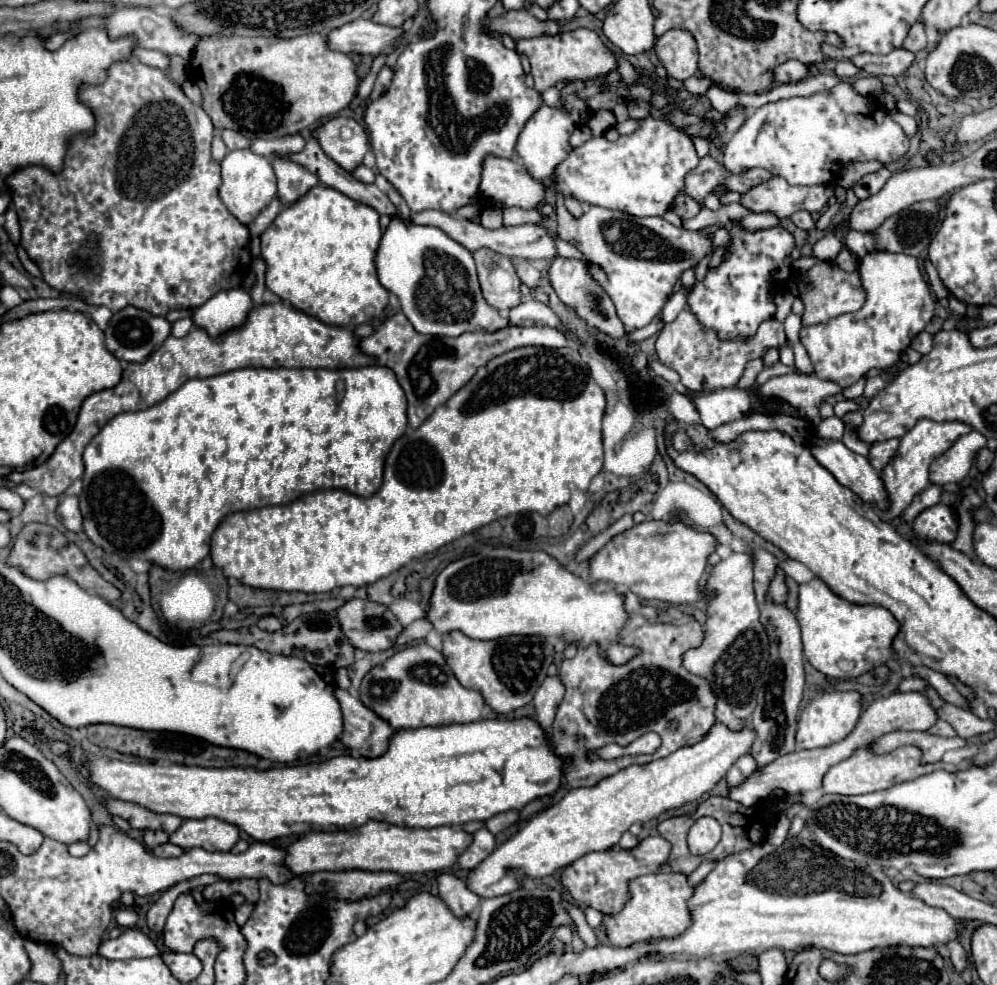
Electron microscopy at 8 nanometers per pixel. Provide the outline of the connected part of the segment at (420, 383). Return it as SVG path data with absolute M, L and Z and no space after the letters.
M404 313L392 315L380 329L368 339L360 339L360 347L364 353L374 355L378 365L392 369L402 385L408 399L408 423L410 427L420 427L430 413L444 405L470 377L474 377L476 369L486 365L492 357L502 355L516 347L540 345L540 347L566 347L568 339L550 327L508 327L498 333L464 333L456 339L438 339L432 335L418 333Z

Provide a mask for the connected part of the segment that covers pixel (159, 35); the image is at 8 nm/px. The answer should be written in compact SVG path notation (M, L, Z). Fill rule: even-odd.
M122 7L114 17L104 19L106 29L110 29L110 37L122 37L122 33L134 33L138 41L142 41L144 49L158 49L166 55L180 55L186 61L192 57L196 43L200 41L200 35L196 33L184 33L182 27L170 17L170 15L158 15L148 7Z

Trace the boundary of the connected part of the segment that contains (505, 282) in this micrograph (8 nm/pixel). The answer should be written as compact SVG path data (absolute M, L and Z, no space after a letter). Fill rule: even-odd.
M478 249L478 253L474 253L474 261L478 267L482 295L494 309L506 313L522 303L520 279L506 255L490 249Z

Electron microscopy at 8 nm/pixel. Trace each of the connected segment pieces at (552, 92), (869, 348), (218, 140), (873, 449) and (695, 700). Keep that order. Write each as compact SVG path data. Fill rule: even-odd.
M556 87L546 89L546 91L542 93L542 97L544 97L544 103L546 103L548 107L562 107L562 105L564 105L562 93L560 93L560 89L556 89Z
M872 251L860 259L860 279L866 291L862 309L800 331L800 341L812 359L816 377L834 381L842 389L854 385L870 369L886 369L900 363L904 349L934 317L930 285L916 257Z
M216 133L214 139L212 139L212 157L220 163L226 153L228 153L228 149L226 149L226 145L224 145L224 141L222 141L222 137L220 137L220 133Z
M886 439L886 441L878 441L870 445L870 453L868 453L868 461L876 471L882 471L884 465L890 461L890 457L896 453L898 449L898 439Z
M646 623L624 635L624 641L626 645L638 645L642 649L642 653L626 665L610 665L604 657L598 657L596 645L590 645L590 649L578 649L576 657L564 659L560 665L558 677L566 693L550 733L554 753L564 759L564 777L572 789L592 787L630 765L646 765L668 757L684 745L702 741L716 723L716 699L708 681L682 667L684 653L700 647L704 641L704 629L700 623ZM672 721L678 723L676 729L670 729ZM646 731L654 731L662 737L662 747L654 755L620 757L614 761L586 761L588 751L608 743L626 747Z

